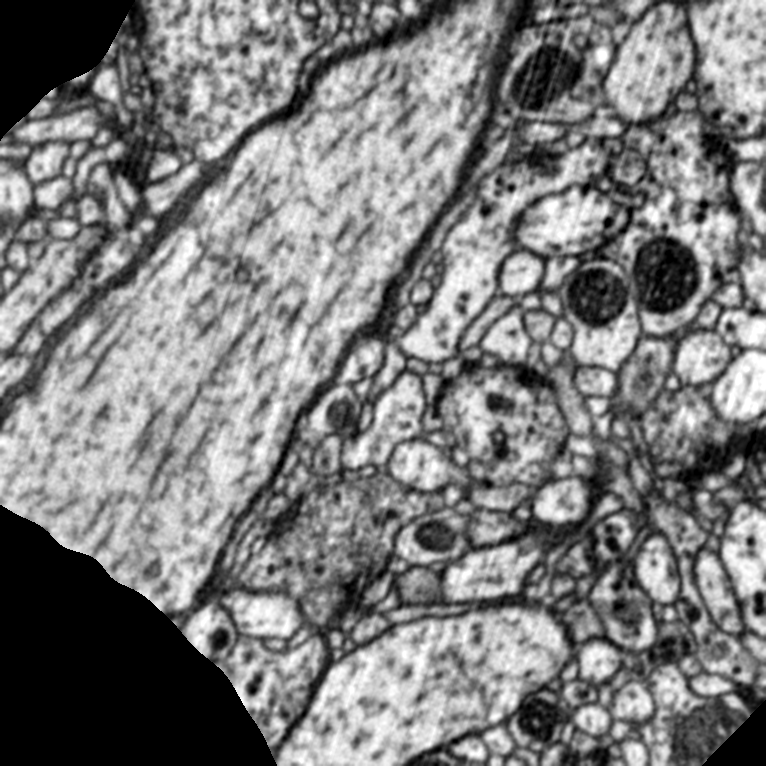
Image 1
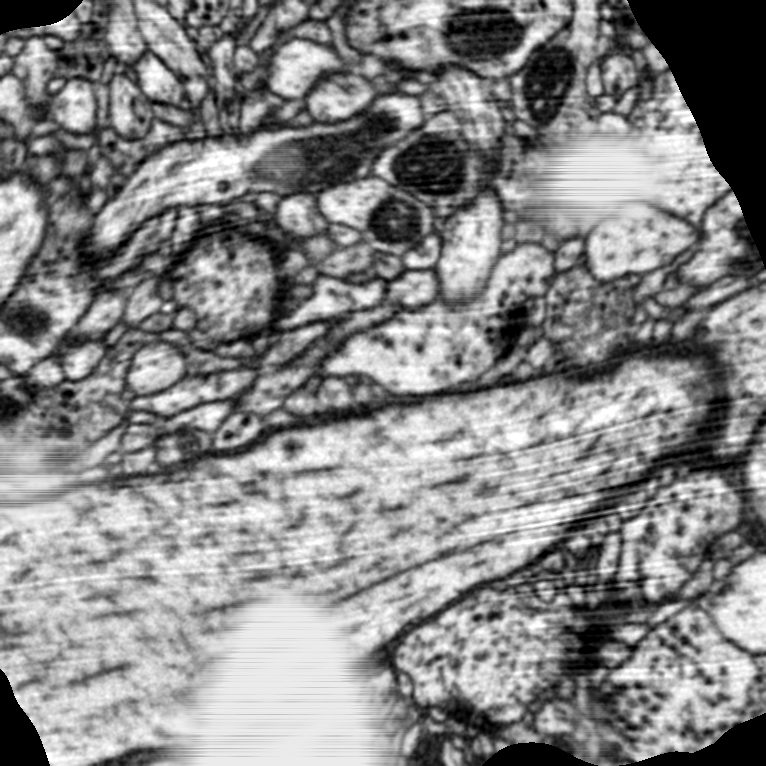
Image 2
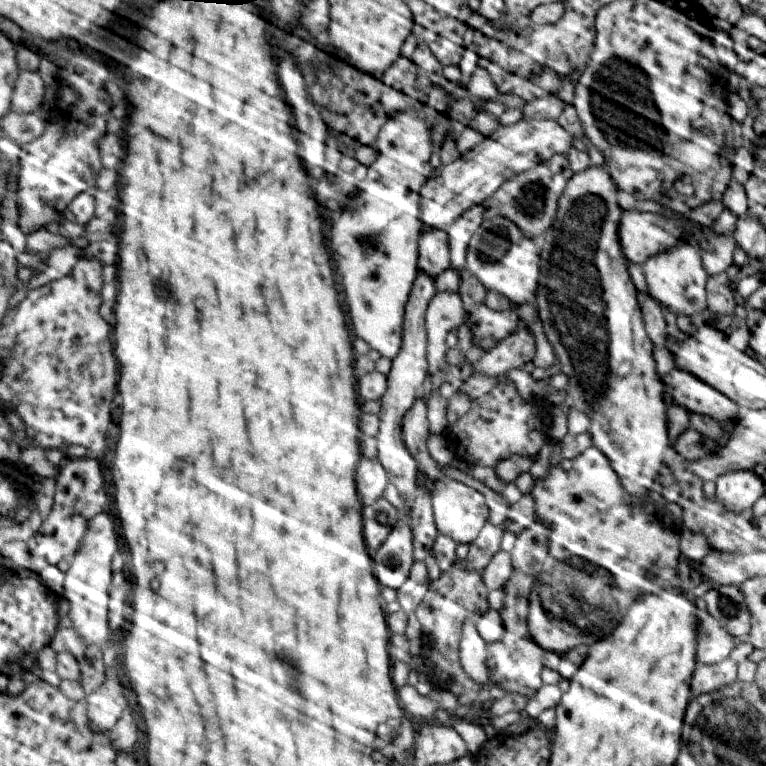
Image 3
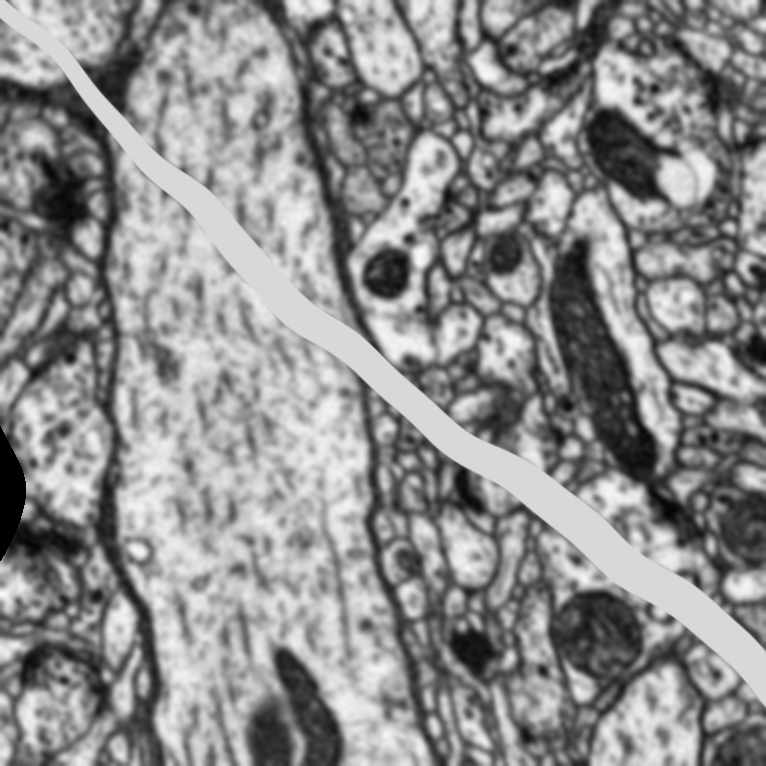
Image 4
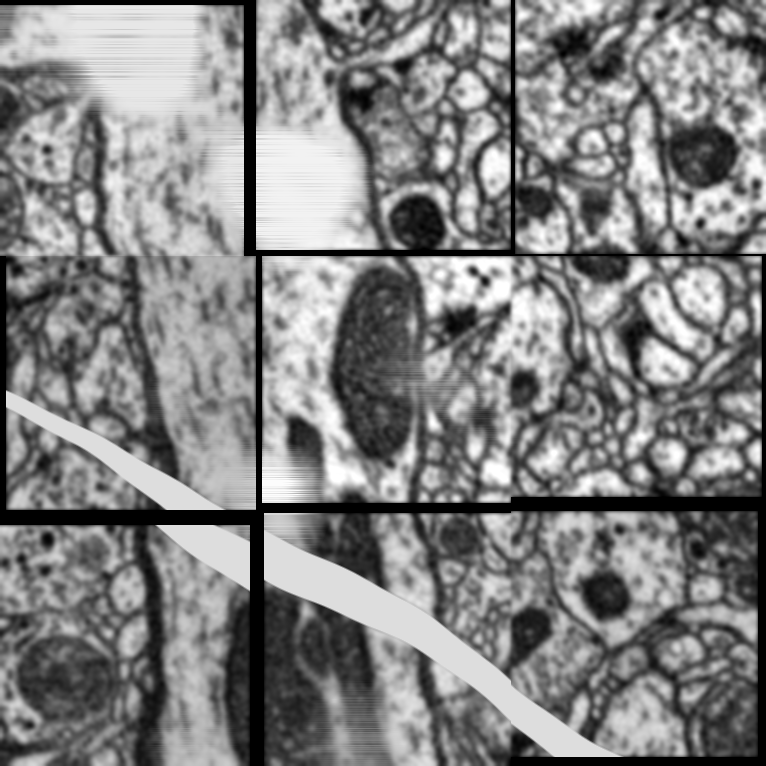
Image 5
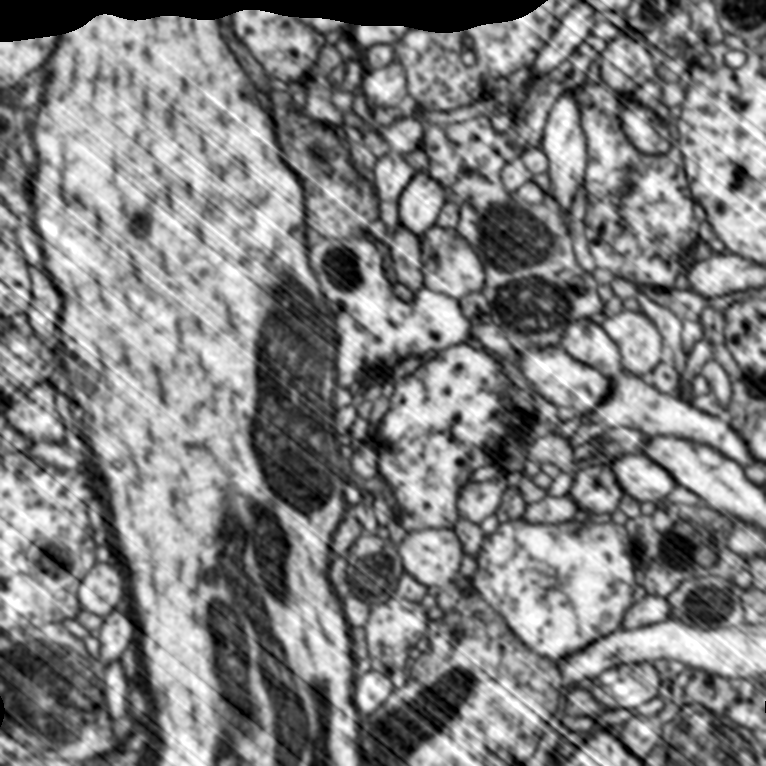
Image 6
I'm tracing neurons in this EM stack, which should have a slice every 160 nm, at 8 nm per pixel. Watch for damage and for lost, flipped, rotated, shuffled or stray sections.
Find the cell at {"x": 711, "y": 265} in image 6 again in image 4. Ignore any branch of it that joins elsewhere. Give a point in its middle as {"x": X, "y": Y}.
{"x": 708, "y": 263}

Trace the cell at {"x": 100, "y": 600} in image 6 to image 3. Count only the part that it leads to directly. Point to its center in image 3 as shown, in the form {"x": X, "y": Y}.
{"x": 89, "y": 582}

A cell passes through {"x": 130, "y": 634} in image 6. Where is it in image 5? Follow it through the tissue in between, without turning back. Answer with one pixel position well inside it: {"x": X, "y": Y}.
{"x": 136, "y": 634}

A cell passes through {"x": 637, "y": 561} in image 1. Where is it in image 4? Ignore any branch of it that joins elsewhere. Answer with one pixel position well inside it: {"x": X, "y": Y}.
{"x": 691, "y": 400}

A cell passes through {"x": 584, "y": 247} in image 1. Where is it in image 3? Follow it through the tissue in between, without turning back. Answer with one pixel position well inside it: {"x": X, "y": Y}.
{"x": 511, "y": 150}

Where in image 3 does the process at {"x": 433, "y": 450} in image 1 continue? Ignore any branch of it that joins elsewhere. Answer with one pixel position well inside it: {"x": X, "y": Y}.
{"x": 460, "y": 512}

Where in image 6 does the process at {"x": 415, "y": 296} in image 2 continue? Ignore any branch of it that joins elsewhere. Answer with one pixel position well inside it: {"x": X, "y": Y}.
{"x": 420, "y": 202}

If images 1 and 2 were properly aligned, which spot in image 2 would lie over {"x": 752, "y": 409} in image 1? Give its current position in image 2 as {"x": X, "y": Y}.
{"x": 306, "y": 53}

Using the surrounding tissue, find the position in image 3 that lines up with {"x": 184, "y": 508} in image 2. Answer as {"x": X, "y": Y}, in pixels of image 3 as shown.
{"x": 325, "y": 556}

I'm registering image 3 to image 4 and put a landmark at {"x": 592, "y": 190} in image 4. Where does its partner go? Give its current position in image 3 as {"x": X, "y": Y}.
{"x": 595, "y": 163}

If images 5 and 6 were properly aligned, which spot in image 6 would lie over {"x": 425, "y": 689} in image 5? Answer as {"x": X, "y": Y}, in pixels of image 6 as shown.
{"x": 355, "y": 706}

